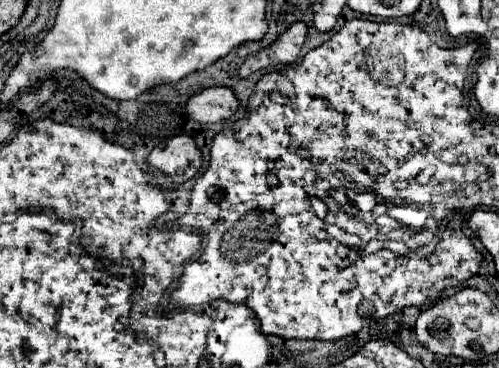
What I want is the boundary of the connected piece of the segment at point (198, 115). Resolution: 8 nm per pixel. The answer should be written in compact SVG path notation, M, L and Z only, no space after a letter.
M209 87L201 93L195 93L187 101L187 115L201 125L207 123L221 123L227 121L235 111L239 103L231 89L227 87Z

